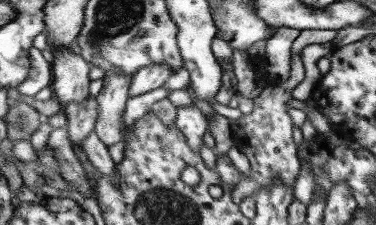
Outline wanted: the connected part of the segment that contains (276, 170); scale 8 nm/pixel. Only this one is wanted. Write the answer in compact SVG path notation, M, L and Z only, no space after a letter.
M315 30L314 32L301 31L293 41L290 54L290 72L287 81L279 82L273 87L262 89L260 95L254 98L254 107L251 114L242 116L233 122L233 129L237 146L249 159L251 175L260 184L269 185L279 181L291 185L295 184L299 174L300 160L297 156L297 145L293 140L293 121L287 110L291 108L289 100L293 98L293 90L305 77L305 68L301 58L302 49L312 43L332 42L336 37L337 30Z

